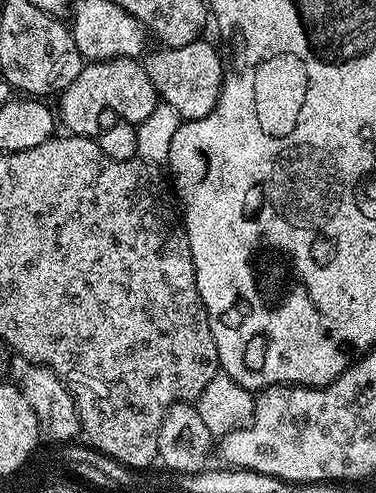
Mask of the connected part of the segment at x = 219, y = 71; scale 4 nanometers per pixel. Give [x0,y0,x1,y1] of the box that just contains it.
[143,41,225,120]

